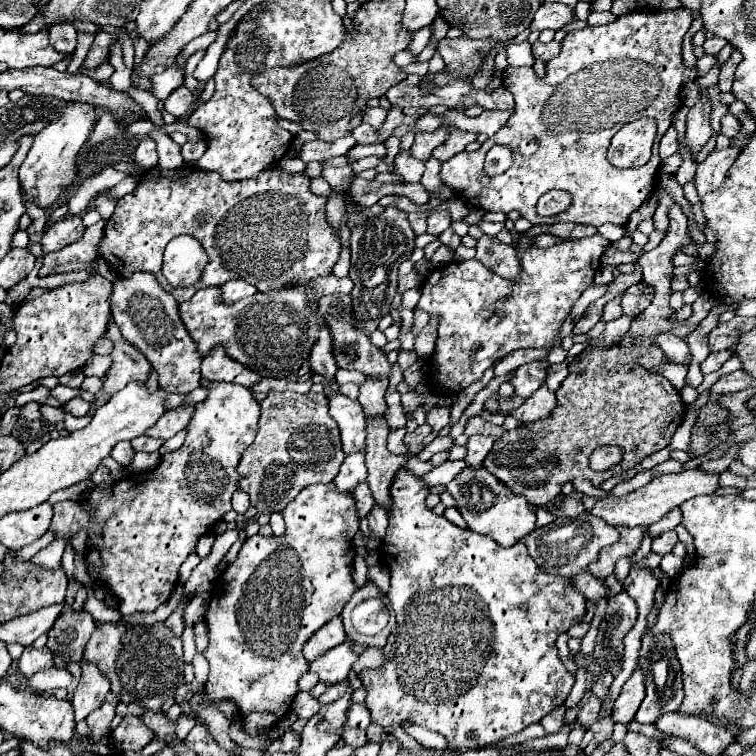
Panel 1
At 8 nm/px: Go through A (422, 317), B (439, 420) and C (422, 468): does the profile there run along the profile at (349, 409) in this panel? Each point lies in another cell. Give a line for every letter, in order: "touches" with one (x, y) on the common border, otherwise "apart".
A: apart
B: apart
C: apart

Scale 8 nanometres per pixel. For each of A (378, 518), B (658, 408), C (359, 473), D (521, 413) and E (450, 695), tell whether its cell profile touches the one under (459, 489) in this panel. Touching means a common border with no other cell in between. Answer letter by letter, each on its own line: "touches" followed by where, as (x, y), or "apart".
A: apart
B: touches (500, 480)
C: apart
D: apart
E: touches (494, 539)

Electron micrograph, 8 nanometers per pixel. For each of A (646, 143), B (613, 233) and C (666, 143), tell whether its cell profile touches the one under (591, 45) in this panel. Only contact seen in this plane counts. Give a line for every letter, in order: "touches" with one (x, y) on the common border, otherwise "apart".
A: touches (618, 131)
B: touches (611, 223)
C: touches (660, 141)

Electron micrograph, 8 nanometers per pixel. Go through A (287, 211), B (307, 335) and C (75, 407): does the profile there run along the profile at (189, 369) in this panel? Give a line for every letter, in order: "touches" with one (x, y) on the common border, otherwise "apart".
A: touches (156, 279)
B: touches (188, 332)
C: apart

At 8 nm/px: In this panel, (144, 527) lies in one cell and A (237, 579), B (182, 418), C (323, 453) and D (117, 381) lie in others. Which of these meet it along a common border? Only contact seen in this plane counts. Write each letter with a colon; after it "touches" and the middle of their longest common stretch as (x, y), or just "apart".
A: apart
B: touches (191, 417)
C: touches (248, 446)
D: apart

